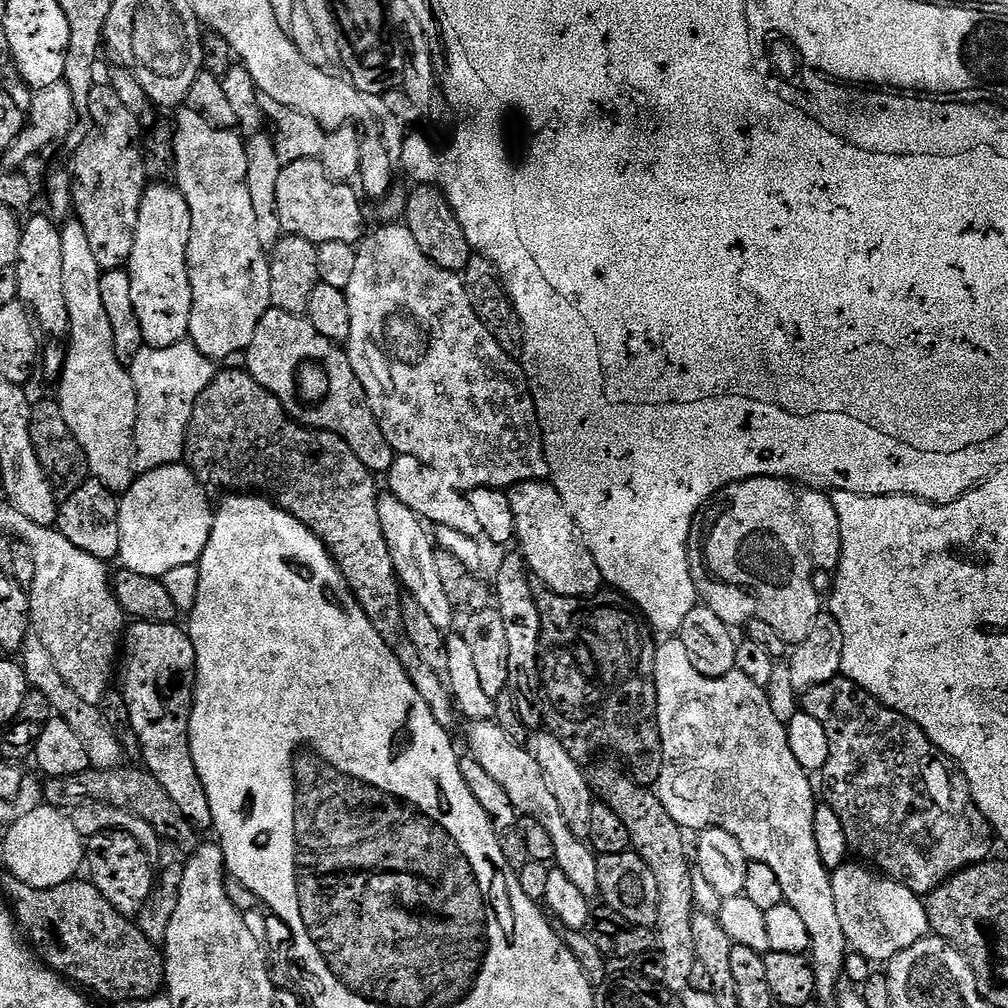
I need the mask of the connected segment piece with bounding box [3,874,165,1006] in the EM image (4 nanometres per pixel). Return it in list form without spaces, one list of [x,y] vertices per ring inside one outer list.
[[[8,874],[3,895],[21,933],[52,971],[89,993],[97,992],[112,1004],[131,1006],[136,1000],[161,995],[165,987],[161,945],[146,938],[135,919],[114,910],[99,890],[83,879],[67,880],[62,886],[31,888]]]

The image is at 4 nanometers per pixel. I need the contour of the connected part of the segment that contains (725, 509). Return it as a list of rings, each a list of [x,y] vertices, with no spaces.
[[[755,476],[721,488],[715,496],[709,499],[703,509],[702,518],[693,523],[692,532],[688,535],[688,561],[696,583],[697,597],[707,608],[714,610],[714,614],[718,614],[722,622],[726,622],[729,626],[737,626],[736,624],[744,624],[747,620],[761,620],[762,623],[769,624],[778,635],[784,636],[789,646],[795,646],[806,642],[807,636],[810,635],[810,626],[814,626],[814,618],[818,618],[822,611],[822,596],[820,600],[820,592],[816,589],[816,571],[819,568],[829,568],[829,570],[839,568],[841,546],[838,510],[834,510],[834,502],[827,491],[810,488],[807,484],[793,483],[791,480],[779,480],[773,476]]]

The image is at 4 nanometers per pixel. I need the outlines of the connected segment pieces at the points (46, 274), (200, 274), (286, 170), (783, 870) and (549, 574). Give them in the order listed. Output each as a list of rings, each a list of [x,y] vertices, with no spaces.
[[[29,215],[23,225],[22,247],[18,249],[18,263],[15,265],[18,300],[32,313],[39,331],[45,337],[48,335],[52,340],[64,342],[68,339],[70,314],[66,310],[66,294],[62,282],[61,225],[51,215],[36,215]]]
[[[184,106],[175,113],[173,150],[176,155],[174,184],[186,198],[192,229],[188,243],[188,273],[192,291],[192,309],[188,336],[204,356],[223,362],[227,356],[243,353],[254,342],[254,330],[268,309],[273,307],[269,253],[259,241],[254,203],[247,188],[248,145],[239,131],[218,128],[193,108]]]
[[[319,159],[285,163],[278,177],[276,210],[281,216],[283,231],[306,238],[318,246],[326,242],[359,245],[366,236],[364,208],[360,205],[361,193],[351,187],[351,183],[328,178]]]
[[[664,638],[657,643],[656,657],[654,658],[654,682],[658,694],[658,730],[662,734],[662,750],[664,751],[662,774],[658,781],[658,795],[666,814],[670,814],[670,818],[674,818],[674,822],[685,830],[691,830],[691,828],[696,828],[695,830],[721,828],[730,834],[734,834],[734,838],[738,838],[742,850],[751,863],[765,864],[770,866],[770,870],[774,870],[778,882],[782,885],[784,903],[794,906],[794,910],[798,910],[798,914],[802,914],[802,919],[806,922],[806,928],[810,930],[810,938],[812,939],[810,959],[816,971],[817,993],[821,997],[832,995],[832,997],[835,997],[838,992],[836,983],[842,980],[842,973],[845,971],[845,957],[850,952],[850,945],[844,933],[842,921],[838,918],[838,906],[835,902],[834,886],[832,885],[832,872],[825,866],[822,854],[818,852],[818,842],[814,840],[814,818],[818,801],[816,801],[816,792],[812,789],[813,777],[804,770],[794,756],[793,751],[790,750],[785,721],[782,718],[780,721],[779,714],[772,709],[772,704],[768,701],[766,694],[768,692],[751,681],[746,674],[734,671],[722,678],[706,678],[702,674],[698,674],[698,670],[694,670],[694,666],[690,662],[690,654],[686,654],[686,646],[682,646],[682,642],[678,638]]]
[[[527,480],[512,485],[507,494],[514,510],[518,551],[524,557],[527,571],[537,581],[540,579],[549,592],[563,596],[597,595],[604,579],[554,485],[548,480]]]

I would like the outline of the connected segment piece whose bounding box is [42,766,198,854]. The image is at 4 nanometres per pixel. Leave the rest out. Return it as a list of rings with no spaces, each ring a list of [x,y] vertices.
[[[90,766],[86,771],[78,774],[45,779],[43,803],[51,804],[53,808],[68,810],[82,803],[83,800],[106,802],[110,806],[118,806],[118,810],[126,810],[142,818],[142,822],[150,822],[150,826],[154,826],[161,841],[178,846],[185,854],[195,852],[198,843],[197,829],[192,827],[186,814],[178,810],[178,805],[171,800],[170,794],[162,790],[162,782],[158,782],[158,778],[154,778],[151,772],[143,767],[128,767],[94,768]]]

